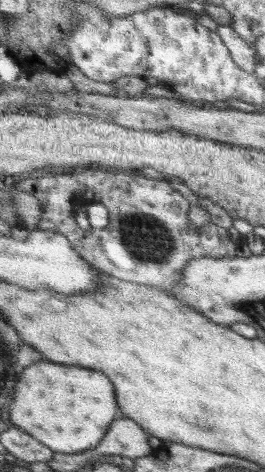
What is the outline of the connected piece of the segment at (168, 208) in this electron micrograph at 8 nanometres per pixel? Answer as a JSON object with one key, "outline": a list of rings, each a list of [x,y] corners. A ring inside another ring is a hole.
{"outline":[[[91,165],[79,168],[74,172],[66,171],[60,175],[49,171],[45,176],[18,178],[16,188],[22,188],[24,193],[34,193],[42,202],[43,215],[38,223],[39,229],[57,230],[65,234],[72,246],[92,265],[98,266],[108,276],[122,281],[136,282],[145,286],[156,286],[161,289],[172,289],[183,277],[183,269],[191,260],[199,257],[234,257],[239,245],[234,243],[226,228],[213,224],[211,221],[197,226],[188,221],[188,201],[182,194],[174,191],[169,183],[162,180],[147,179],[139,169],[108,169],[102,165]],[[92,191],[96,202],[103,203],[109,213],[107,226],[98,230],[82,230],[76,224],[74,201],[80,193]]]}

